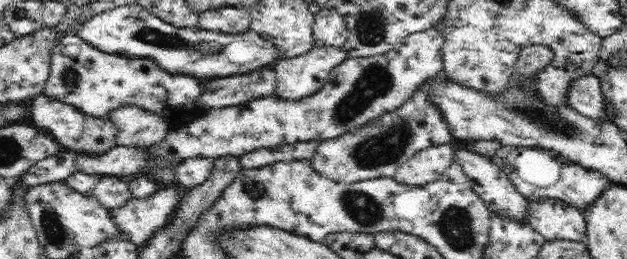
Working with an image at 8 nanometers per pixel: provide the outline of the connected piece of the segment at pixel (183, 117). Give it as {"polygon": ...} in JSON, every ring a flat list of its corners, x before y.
{"polygon":[[69,34,61,39,52,54,44,94,69,104,82,115,103,120,109,119,112,112,131,106,165,119,167,130,175,131,199,120,209,111,202,98,213,79,216,77,169,72,150,56,107,54,79,36]]}

